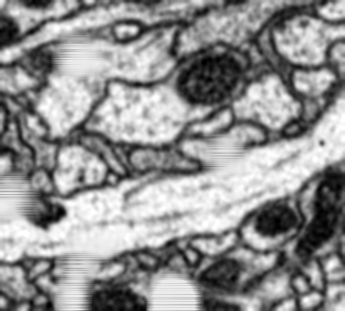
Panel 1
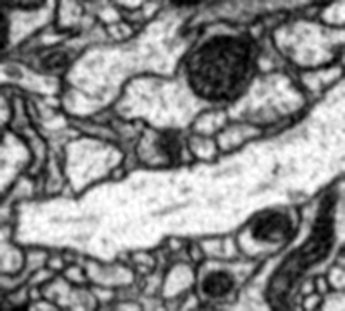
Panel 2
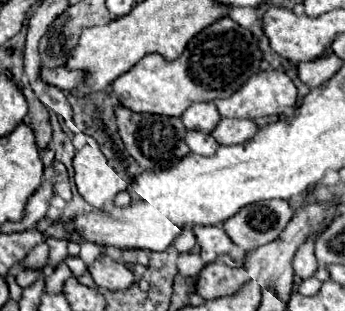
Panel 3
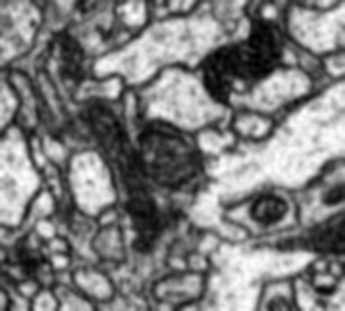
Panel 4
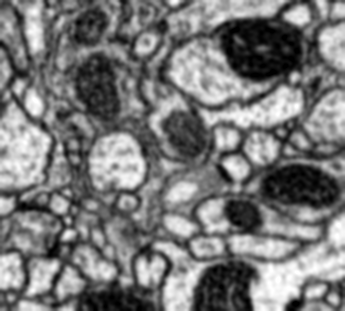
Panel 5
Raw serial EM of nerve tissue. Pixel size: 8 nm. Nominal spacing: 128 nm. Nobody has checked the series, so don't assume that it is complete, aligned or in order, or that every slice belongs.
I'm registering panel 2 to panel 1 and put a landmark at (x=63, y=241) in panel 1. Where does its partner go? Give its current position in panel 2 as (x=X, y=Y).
(x=68, y=243)

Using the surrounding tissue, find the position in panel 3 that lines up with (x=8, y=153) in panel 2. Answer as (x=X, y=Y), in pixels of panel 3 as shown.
(x=13, y=163)

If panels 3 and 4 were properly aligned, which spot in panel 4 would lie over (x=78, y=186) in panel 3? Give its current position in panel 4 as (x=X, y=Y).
(x=65, y=194)

